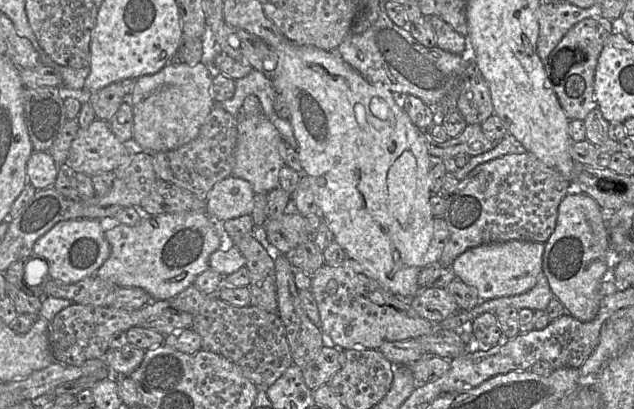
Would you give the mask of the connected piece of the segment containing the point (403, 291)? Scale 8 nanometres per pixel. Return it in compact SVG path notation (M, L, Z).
M287 41L271 48L264 68L290 110L301 166L334 241L384 289L396 296L414 298L420 291L418 277L434 233L430 203L430 170L434 160L428 152L425 131L413 124L394 93L381 83L369 83L337 51Z

